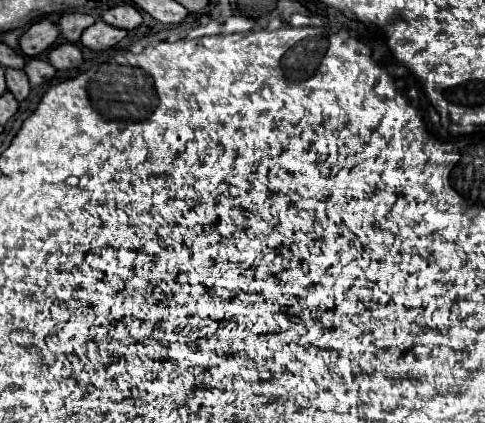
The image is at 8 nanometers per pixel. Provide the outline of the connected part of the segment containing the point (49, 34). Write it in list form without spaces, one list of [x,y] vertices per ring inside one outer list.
[[[41,19],[37,23],[33,23],[19,39],[19,45],[23,49],[25,55],[39,55],[43,51],[47,51],[55,39],[57,39],[59,31],[57,31],[57,25],[51,23],[49,19]]]

